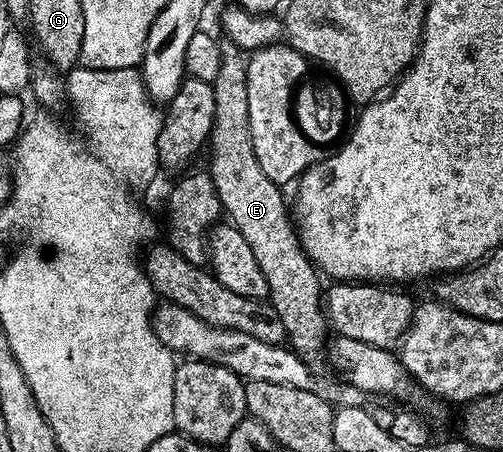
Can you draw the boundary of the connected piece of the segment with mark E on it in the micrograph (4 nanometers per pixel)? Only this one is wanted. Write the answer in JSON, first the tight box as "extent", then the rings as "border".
{"extent":[210,42,330,362],"border":[[[229,42],[221,43],[220,53],[222,70],[218,70],[218,78],[211,83],[216,113],[210,137],[210,175],[227,219],[242,234],[242,238],[246,238],[250,250],[254,250],[254,258],[258,258],[258,266],[262,266],[262,274],[266,274],[267,299],[282,318],[292,351],[303,360],[316,362],[325,351],[330,333],[326,308],[322,303],[322,288],[320,292],[322,276],[304,253],[297,229],[290,219],[289,205],[288,208],[284,205],[281,185],[270,182],[262,166],[258,166],[254,142],[250,138],[250,114],[246,98],[249,57],[243,49]]]}

